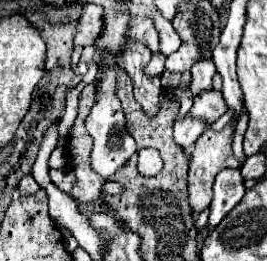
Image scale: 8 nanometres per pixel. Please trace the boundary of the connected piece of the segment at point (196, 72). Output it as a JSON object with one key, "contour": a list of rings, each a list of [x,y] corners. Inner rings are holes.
{"contour":[[[211,60],[195,62],[193,68],[191,68],[191,86],[189,86],[191,94],[197,96],[203,90],[211,90],[213,88],[211,82],[213,82],[213,74],[215,72],[217,72],[217,68],[215,68],[215,64]]]}

